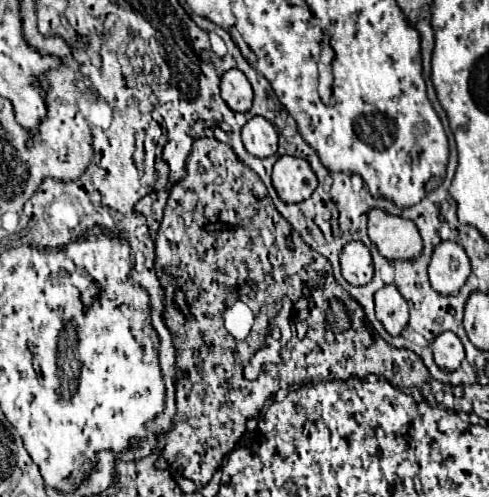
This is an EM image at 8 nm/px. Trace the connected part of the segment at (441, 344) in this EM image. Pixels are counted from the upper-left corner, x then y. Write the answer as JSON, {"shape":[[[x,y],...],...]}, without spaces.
{"shape":[[[443,331],[431,345],[433,349],[433,357],[437,367],[441,367],[443,371],[455,371],[461,361],[465,359],[465,349],[459,341],[459,337],[451,331]]]}

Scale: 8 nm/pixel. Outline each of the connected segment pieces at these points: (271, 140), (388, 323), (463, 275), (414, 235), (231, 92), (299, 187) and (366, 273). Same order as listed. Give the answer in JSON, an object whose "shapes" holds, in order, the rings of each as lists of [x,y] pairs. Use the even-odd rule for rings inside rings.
{"shapes":[[[[253,117],[245,123],[243,127],[243,145],[245,149],[259,159],[265,159],[269,155],[277,153],[277,131],[275,127],[263,119],[263,117]]],[[[387,285],[375,293],[375,317],[393,337],[401,335],[403,329],[407,327],[409,307],[393,285]]],[[[453,241],[435,247],[429,263],[429,281],[439,295],[457,295],[471,275],[471,259],[465,249]]],[[[381,209],[369,213],[369,239],[391,261],[409,261],[423,251],[421,235],[413,221],[393,217]]],[[[231,69],[221,77],[221,97],[229,105],[229,109],[237,113],[249,111],[253,101],[253,89],[239,69]]],[[[279,157],[271,173],[273,187],[281,201],[301,203],[311,197],[317,187],[317,177],[311,171],[309,163],[299,157]]],[[[351,241],[341,251],[341,275],[351,285],[367,285],[373,279],[373,259],[361,241]]]]}

